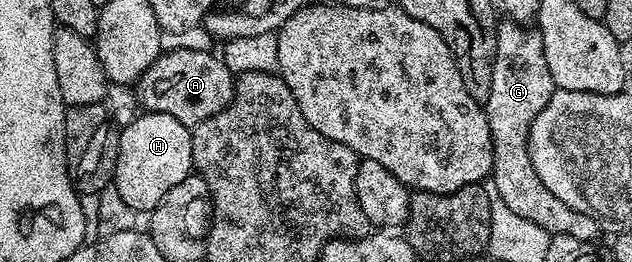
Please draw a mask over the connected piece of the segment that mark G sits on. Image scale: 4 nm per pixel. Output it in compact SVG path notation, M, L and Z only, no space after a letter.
M501 20L497 24L497 47L493 61L491 76L491 92L483 103L487 116L487 128L491 128L491 148L493 149L492 189L515 212L515 216L523 216L523 220L531 220L531 224L539 224L552 236L575 236L575 240L598 241L599 223L596 218L583 212L575 212L543 180L539 180L539 172L535 172L535 164L531 164L529 155L529 133L531 124L543 108L547 108L547 100L551 100L554 92L551 68L547 68L547 60L543 52L541 31L518 24L512 20Z

